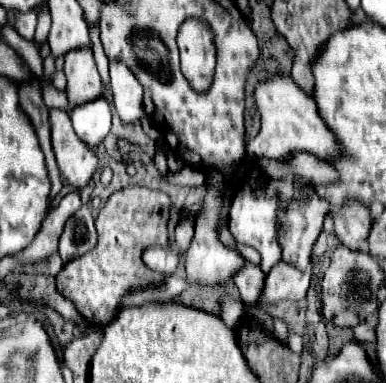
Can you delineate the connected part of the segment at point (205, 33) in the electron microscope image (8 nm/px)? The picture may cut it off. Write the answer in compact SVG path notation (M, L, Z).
M187 19L177 35L181 71L195 91L207 91L213 83L215 45L211 29L201 19Z

